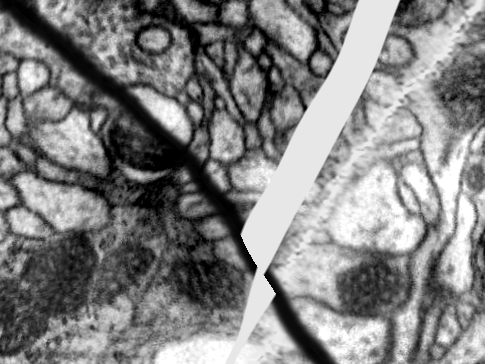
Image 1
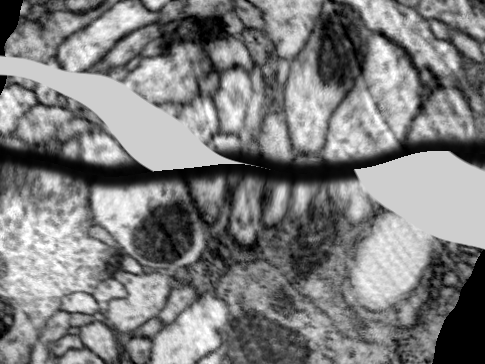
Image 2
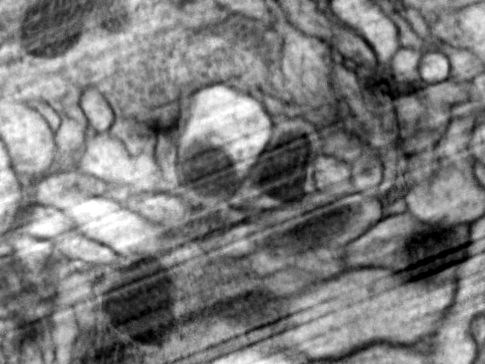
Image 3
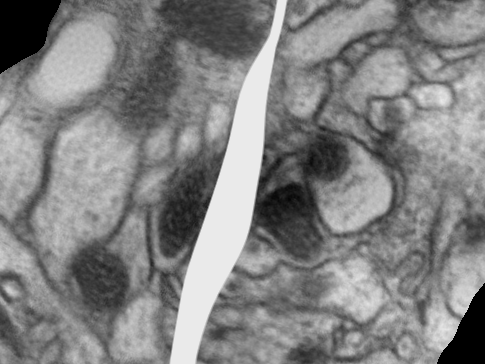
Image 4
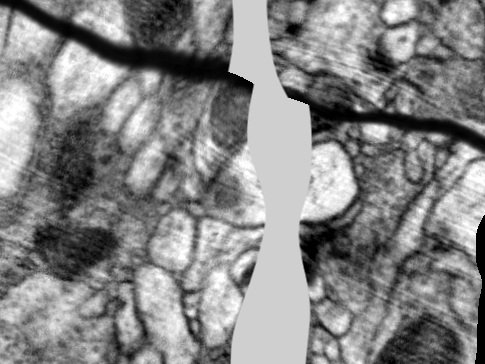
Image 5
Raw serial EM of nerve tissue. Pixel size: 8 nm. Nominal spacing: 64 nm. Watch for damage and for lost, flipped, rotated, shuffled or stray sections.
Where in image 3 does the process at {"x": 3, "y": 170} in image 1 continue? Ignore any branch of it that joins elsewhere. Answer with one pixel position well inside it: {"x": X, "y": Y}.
{"x": 89, "y": 186}

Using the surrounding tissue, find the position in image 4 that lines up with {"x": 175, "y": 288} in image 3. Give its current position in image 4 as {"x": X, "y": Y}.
{"x": 202, "y": 55}

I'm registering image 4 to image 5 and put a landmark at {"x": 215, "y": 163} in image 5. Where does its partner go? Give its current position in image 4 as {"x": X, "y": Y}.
{"x": 305, "y": 170}

